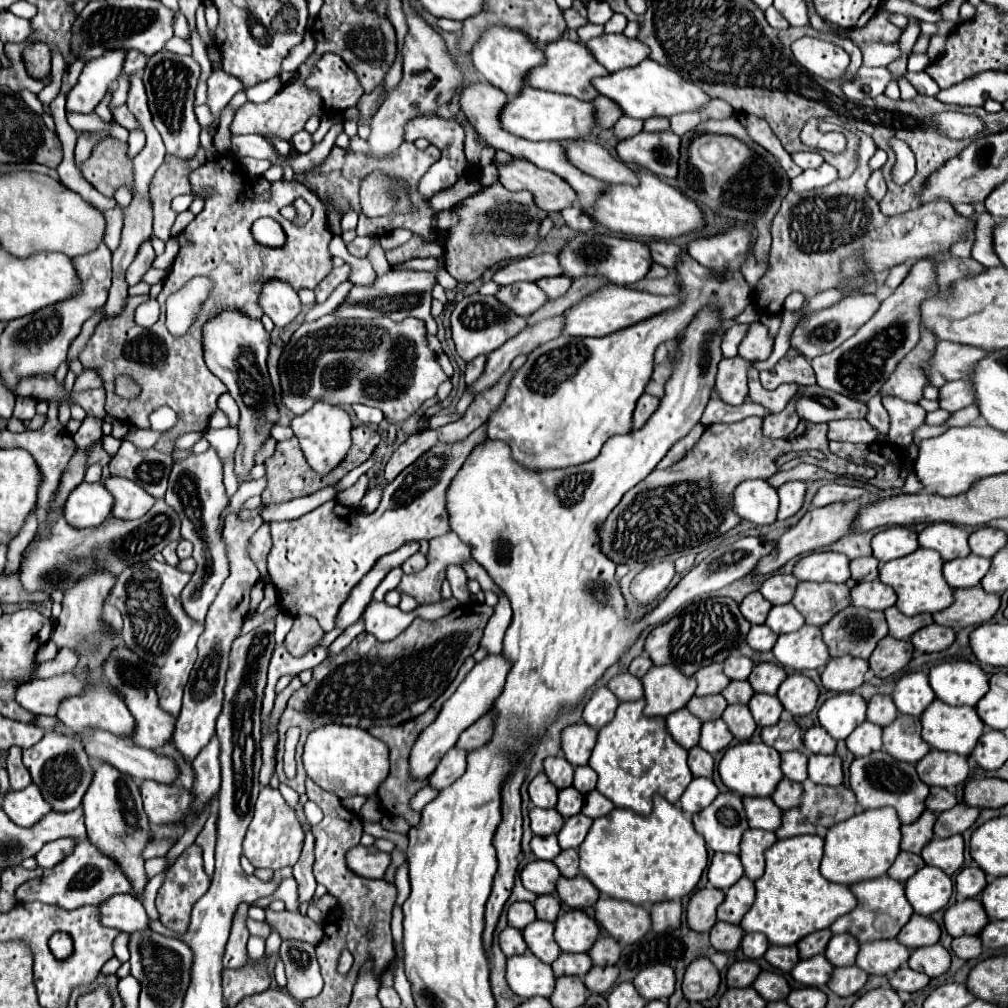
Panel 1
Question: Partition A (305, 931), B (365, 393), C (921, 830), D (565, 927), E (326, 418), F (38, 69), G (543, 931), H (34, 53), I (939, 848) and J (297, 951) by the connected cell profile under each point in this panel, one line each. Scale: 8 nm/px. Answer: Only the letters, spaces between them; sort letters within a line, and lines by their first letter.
A
B
C
D
E
F H
G
I
J

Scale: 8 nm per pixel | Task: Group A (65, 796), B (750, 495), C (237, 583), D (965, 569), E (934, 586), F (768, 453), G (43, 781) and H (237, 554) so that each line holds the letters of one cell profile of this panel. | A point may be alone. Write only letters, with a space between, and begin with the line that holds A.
A G
B
C H
D
E
F

